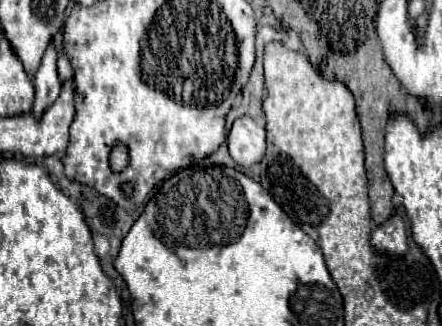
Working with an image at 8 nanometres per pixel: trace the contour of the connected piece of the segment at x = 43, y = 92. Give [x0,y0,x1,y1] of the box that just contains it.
[34,42,62,116]

